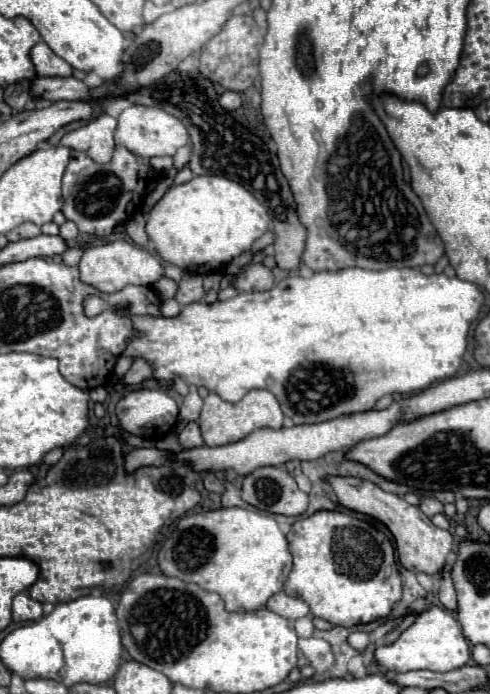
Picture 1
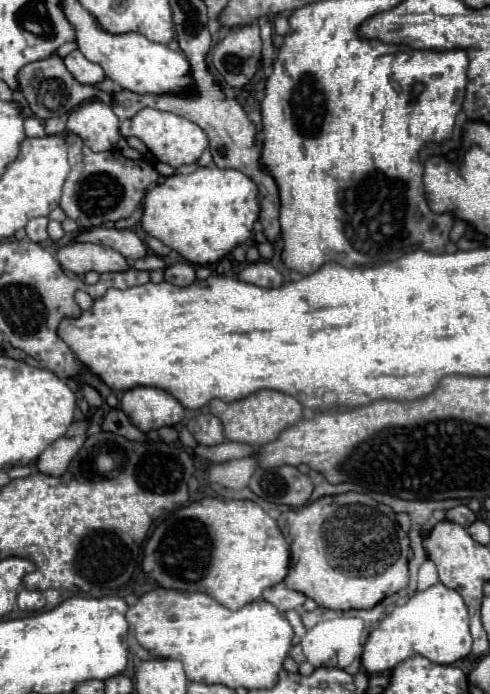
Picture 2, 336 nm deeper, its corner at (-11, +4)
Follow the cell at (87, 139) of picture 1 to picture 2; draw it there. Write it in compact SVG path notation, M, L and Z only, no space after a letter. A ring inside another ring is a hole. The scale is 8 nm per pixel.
M100 100L86 102L78 106L66 122L66 128L82 138L82 142L94 152L114 150L120 136L118 130L120 120L112 112L112 108Z

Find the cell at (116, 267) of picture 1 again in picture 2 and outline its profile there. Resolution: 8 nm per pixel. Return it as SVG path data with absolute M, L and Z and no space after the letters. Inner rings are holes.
M72 242L58 248L56 258L62 268L74 274L94 272L122 272L128 268L128 262L120 252L100 246L100 244L86 244L86 242Z

